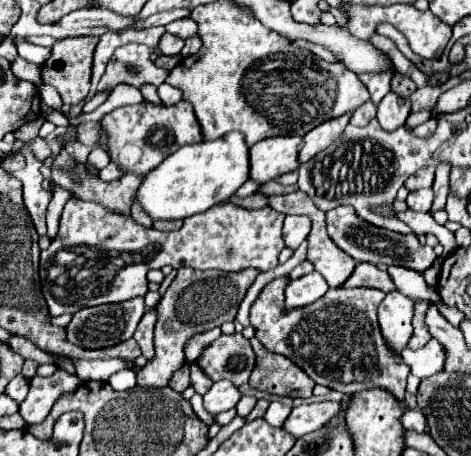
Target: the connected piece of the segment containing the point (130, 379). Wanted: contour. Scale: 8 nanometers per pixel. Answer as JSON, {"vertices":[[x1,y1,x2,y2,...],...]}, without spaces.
{"vertices":[[127,368,127,370,121,370,121,372,117,372,117,374,113,374,107,382,115,388,115,390,127,390,127,388,133,388,137,382,137,374,135,374,135,370,131,370,131,368]]}

